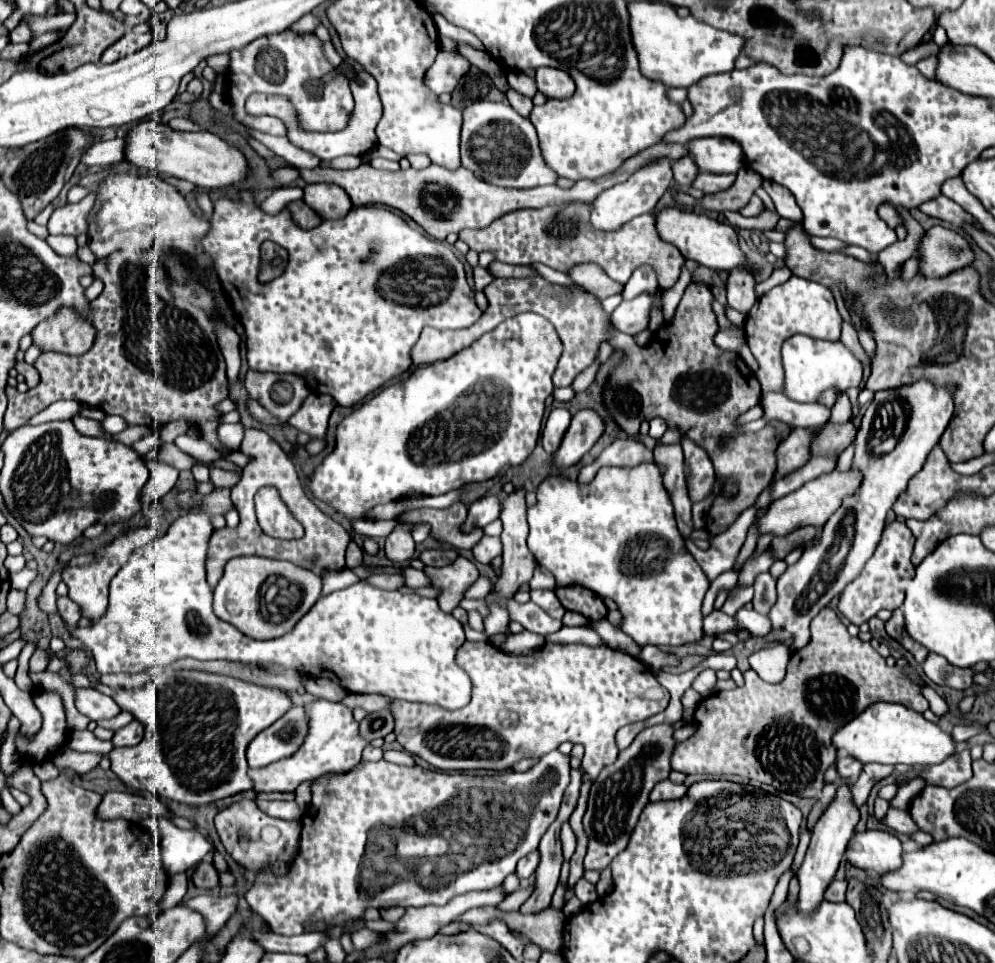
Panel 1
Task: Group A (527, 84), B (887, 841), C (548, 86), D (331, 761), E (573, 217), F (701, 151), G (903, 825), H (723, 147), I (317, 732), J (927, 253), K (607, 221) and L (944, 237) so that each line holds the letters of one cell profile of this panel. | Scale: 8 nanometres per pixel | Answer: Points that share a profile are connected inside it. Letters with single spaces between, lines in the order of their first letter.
A
B
C
D I
E
F H
G
J L
K

